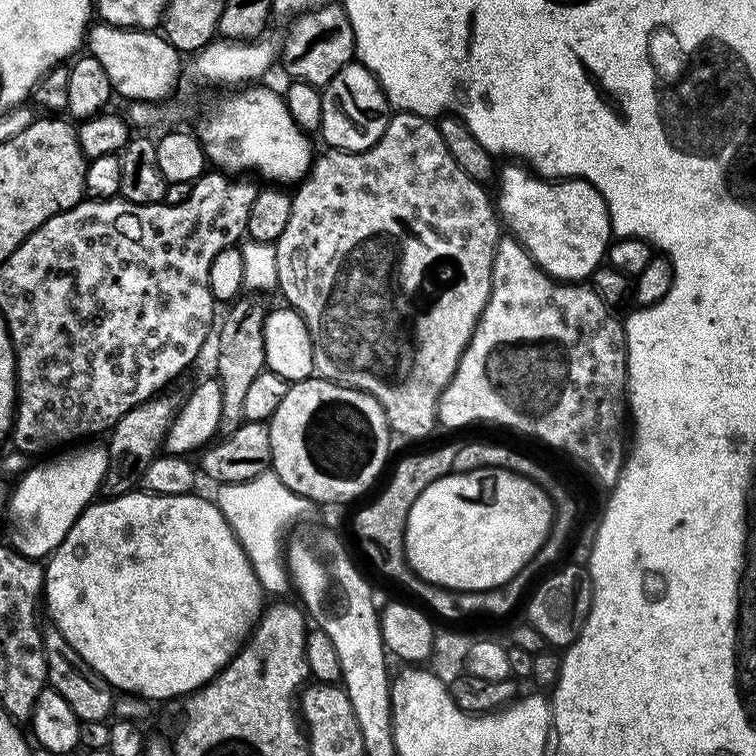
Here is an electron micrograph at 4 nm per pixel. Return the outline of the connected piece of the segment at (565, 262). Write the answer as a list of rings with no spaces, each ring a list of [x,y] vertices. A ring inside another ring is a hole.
[[[516,166],[506,167],[501,174],[499,171],[499,219],[517,228],[515,239],[527,248],[534,263],[540,265],[554,280],[582,282],[589,279],[601,267],[608,245],[614,239],[608,207],[602,194],[594,185],[579,178],[553,182],[524,172]]]

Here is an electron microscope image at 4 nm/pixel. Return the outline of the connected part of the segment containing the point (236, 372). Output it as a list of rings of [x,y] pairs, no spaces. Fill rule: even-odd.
[[[244,294],[231,305],[228,317],[218,324],[220,337],[216,340],[216,372],[215,379],[220,382],[222,390],[222,418],[220,419],[219,435],[232,436],[234,430],[245,423],[242,414],[245,395],[254,378],[265,371],[264,362],[264,323],[270,311],[270,304],[263,300],[260,294]],[[221,323],[221,324],[220,324]]]

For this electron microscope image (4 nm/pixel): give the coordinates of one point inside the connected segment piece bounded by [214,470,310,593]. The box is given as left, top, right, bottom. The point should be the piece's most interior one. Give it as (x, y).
(259, 511)

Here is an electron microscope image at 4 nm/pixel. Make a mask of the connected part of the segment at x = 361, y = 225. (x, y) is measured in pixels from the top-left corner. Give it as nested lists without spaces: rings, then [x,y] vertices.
[[[396,112],[389,119],[382,138],[378,138],[378,142],[374,146],[370,146],[370,150],[362,150],[361,152],[337,152],[335,150],[324,150],[324,153],[317,155],[313,159],[311,168],[308,169],[307,176],[299,181],[298,187],[291,193],[292,205],[290,206],[290,222],[286,222],[286,230],[282,230],[280,237],[275,240],[277,254],[277,282],[278,292],[285,296],[287,307],[295,310],[306,322],[308,333],[312,339],[312,367],[315,375],[322,380],[329,380],[335,384],[341,384],[347,388],[357,388],[366,394],[370,394],[382,406],[382,410],[388,419],[388,427],[393,433],[396,432],[400,436],[409,436],[412,440],[420,440],[423,436],[428,436],[432,432],[432,427],[437,427],[438,417],[436,415],[436,407],[440,401],[441,394],[446,390],[446,386],[450,382],[450,378],[454,378],[458,362],[462,358],[462,354],[466,350],[466,346],[470,342],[470,338],[476,329],[476,323],[480,321],[482,310],[486,306],[486,302],[490,298],[490,290],[492,289],[492,266],[493,254],[500,240],[498,234],[499,223],[496,221],[494,206],[490,204],[485,188],[479,181],[476,181],[468,174],[466,170],[462,170],[462,166],[458,166],[458,162],[454,162],[454,158],[450,158],[450,150],[446,150],[446,142],[442,142],[442,134],[439,127],[429,117],[419,116],[413,112]]]

